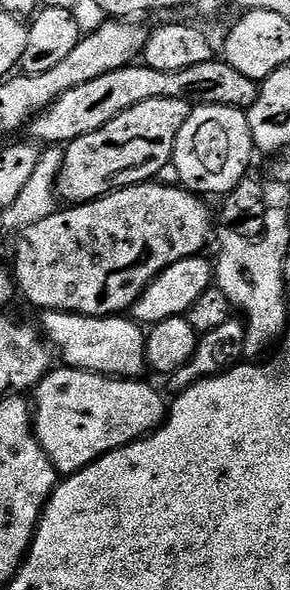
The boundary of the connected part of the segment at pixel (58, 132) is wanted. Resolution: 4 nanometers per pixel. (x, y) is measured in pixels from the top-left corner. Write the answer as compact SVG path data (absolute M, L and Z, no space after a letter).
M213 58L210 62L202 62L202 66L190 66L190 70L177 72L129 66L122 70L110 70L110 74L94 78L94 82L82 82L82 86L74 86L74 90L66 90L66 94L58 97L27 125L26 132L41 145L67 146L86 134L94 134L94 130L102 130L106 122L114 122L118 114L126 114L126 110L138 106L138 102L174 98L186 100L193 106L209 104L247 110L254 106L259 93L260 84L257 81L246 78L246 74L238 74L238 70L222 58Z

